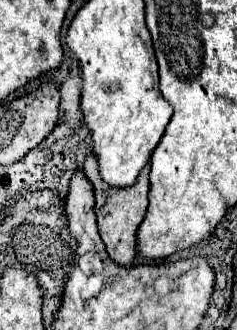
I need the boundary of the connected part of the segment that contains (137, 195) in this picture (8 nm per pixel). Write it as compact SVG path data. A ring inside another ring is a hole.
M92 155L86 157L82 171L94 187L94 197L96 197L94 213L98 219L98 229L102 229L102 241L104 241L104 245L108 245L110 259L122 267L132 267L134 257L136 257L136 229L142 223L142 219L146 215L146 207L148 207L148 185L150 185L148 183L148 171L150 171L148 165L140 171L136 183L128 189L114 189L110 185L102 183Z

